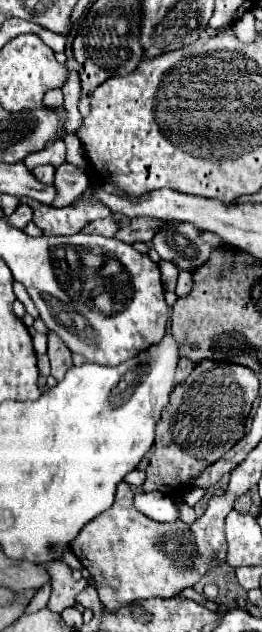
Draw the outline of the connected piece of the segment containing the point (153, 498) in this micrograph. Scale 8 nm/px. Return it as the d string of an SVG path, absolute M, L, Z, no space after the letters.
M160 491L136 493L134 495L134 509L148 515L152 521L160 521L160 523L172 523L178 519L176 503Z

